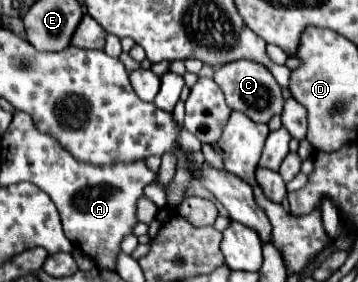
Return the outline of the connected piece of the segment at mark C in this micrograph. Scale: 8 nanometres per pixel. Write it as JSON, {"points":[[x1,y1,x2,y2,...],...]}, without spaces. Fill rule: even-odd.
{"points":[[234,61,228,65,222,65,216,73,214,73,214,81,218,83,218,87,222,89,226,103,232,111,240,111,244,115,248,115,252,121,256,123,268,123,274,115,282,113,282,105,284,105,284,97,280,91,280,85,276,83,276,79,272,77,272,73,254,63,254,61]]}

